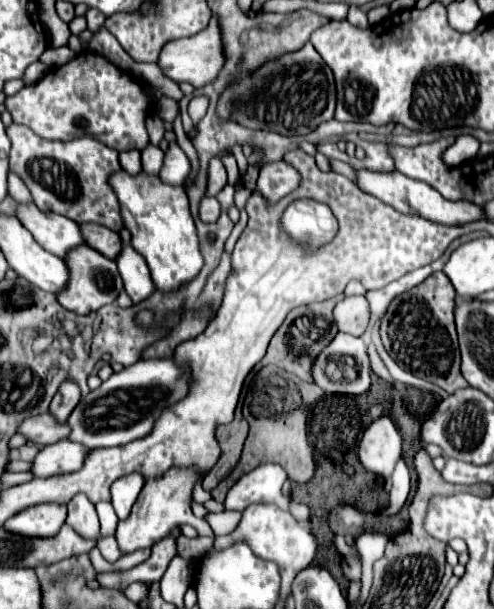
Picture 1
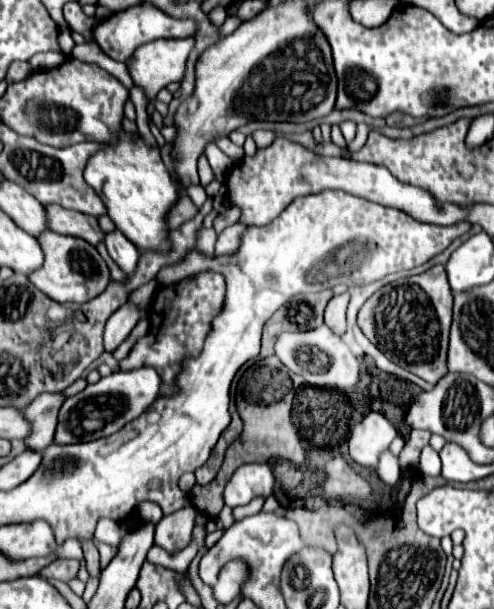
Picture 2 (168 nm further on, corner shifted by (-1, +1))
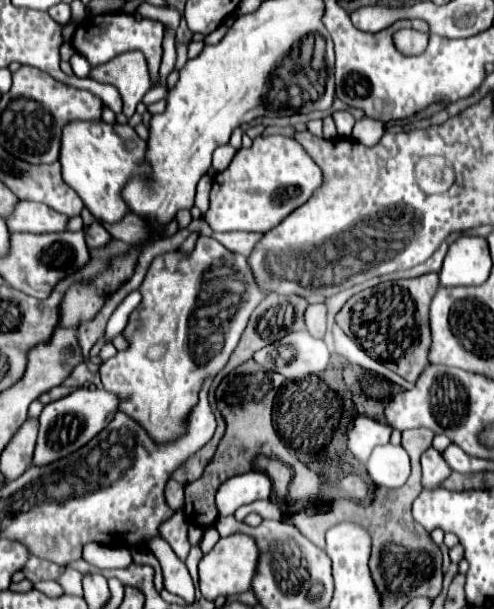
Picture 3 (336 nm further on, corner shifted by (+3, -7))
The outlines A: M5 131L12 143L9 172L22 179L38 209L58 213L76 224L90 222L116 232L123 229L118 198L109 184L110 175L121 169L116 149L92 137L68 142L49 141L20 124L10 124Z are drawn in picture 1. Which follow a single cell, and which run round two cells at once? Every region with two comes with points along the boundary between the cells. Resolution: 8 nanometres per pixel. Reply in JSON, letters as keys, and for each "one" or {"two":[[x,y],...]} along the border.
{"A":"one"}

